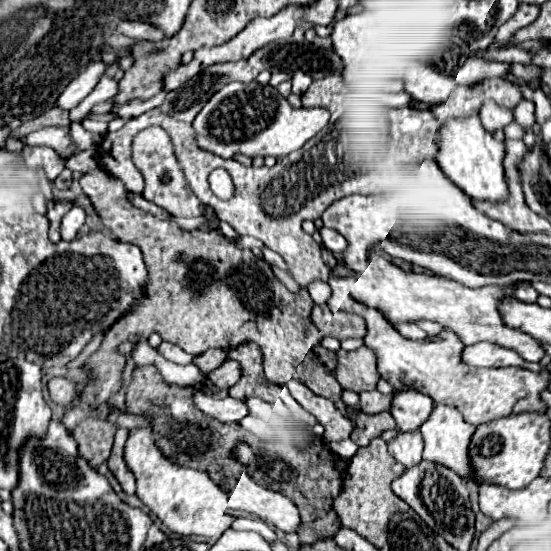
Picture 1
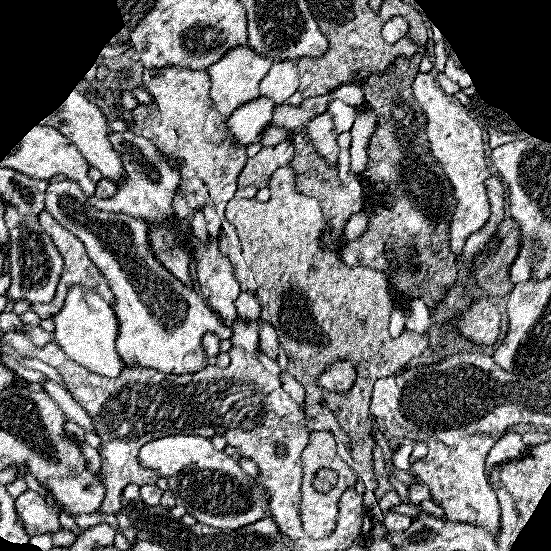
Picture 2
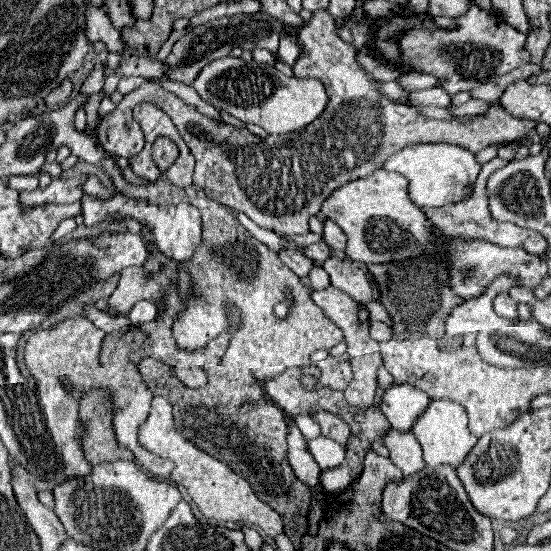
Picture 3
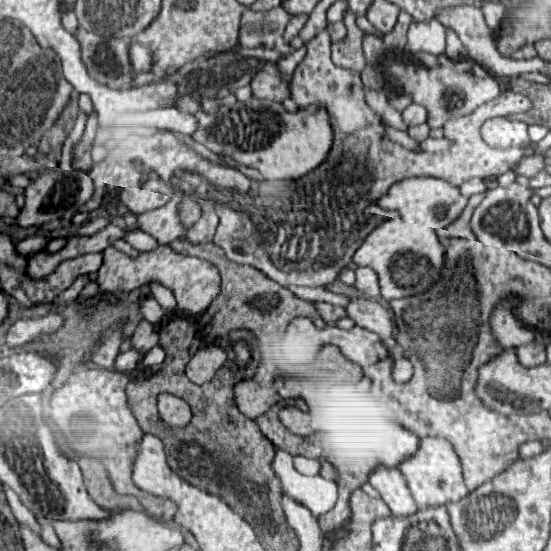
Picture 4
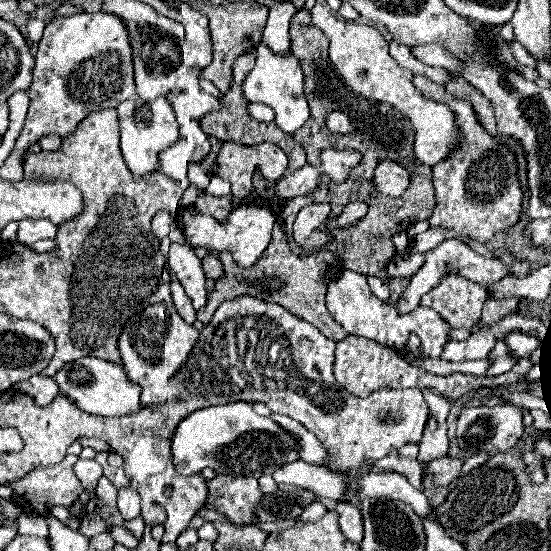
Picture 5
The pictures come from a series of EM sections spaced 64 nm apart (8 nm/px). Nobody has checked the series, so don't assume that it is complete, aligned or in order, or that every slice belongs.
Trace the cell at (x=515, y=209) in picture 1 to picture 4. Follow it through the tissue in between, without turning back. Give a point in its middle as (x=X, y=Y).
(x=445, y=330)

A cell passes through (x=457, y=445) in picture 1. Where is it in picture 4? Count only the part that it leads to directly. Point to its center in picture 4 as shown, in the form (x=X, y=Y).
(x=433, y=476)

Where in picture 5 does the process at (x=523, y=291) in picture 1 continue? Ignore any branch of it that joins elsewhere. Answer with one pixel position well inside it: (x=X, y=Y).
(x=28, y=230)

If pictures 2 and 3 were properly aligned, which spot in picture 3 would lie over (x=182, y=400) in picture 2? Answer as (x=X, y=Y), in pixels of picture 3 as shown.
(x=318, y=164)

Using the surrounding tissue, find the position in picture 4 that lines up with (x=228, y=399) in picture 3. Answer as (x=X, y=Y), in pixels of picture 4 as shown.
(x=215, y=434)

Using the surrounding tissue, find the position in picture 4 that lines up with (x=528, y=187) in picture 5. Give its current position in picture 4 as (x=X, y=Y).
(x=40, y=423)

